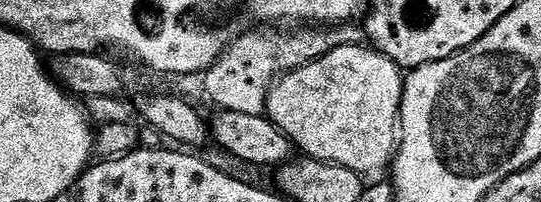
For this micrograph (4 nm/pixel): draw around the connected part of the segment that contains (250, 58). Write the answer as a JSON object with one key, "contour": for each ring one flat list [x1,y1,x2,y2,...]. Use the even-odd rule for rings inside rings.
{"contour":[[352,22,342,26,256,26,237,37,221,58,202,73,203,88,213,103,220,104,220,109,234,110,237,114,264,115,267,96,280,76,346,44,362,45,365,32,357,25]]}

